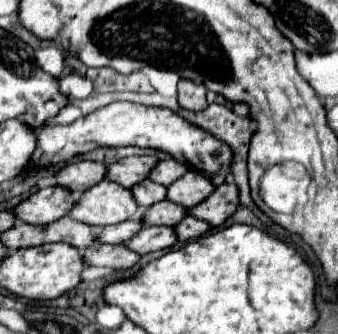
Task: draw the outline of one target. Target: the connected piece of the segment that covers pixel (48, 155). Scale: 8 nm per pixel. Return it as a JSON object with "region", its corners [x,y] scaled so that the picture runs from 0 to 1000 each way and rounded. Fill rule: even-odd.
{"region":[[[325,308],[302,326],[254,350],[231,350],[207,374],[148,374],[107,404],[107,446],[118,458],[101,488],[142,494],[142,488],[195,488],[225,464],[278,452],[290,440],[361,440],[361,434],[402,434],[402,440],[456,440],[503,458],[521,482],[556,488],[556,500],[598,512],[633,530],[645,512],[669,518],[686,488],[686,452],[675,434],[645,422],[615,392],[562,374],[527,338],[479,320],[426,320],[396,308]]]}

